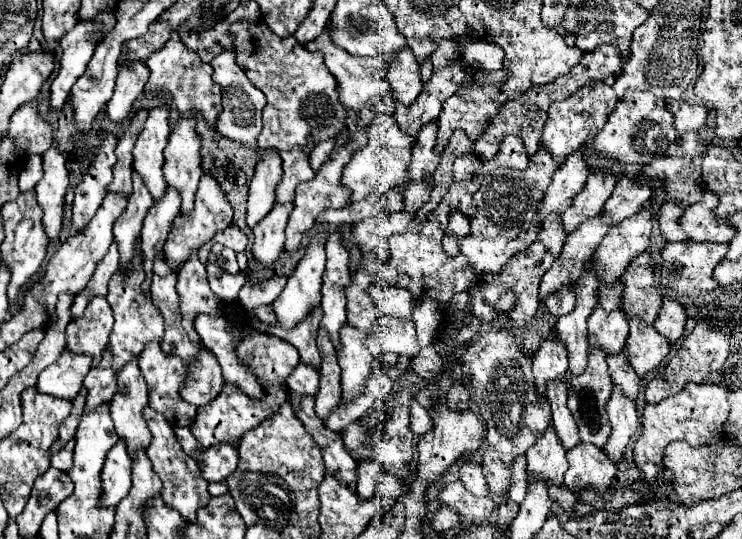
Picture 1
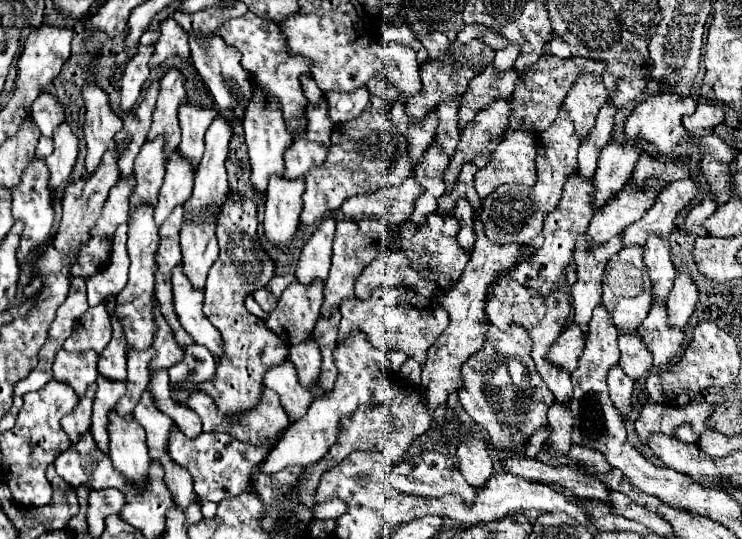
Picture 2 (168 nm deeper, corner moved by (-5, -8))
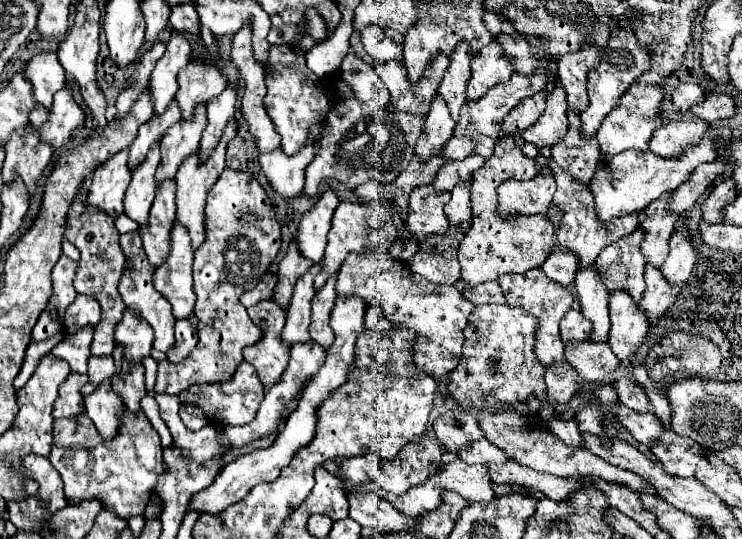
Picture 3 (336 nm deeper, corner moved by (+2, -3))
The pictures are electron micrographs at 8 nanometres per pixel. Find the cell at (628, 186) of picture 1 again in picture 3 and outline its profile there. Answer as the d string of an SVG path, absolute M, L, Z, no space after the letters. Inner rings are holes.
M681 117L677 121L669 121L653 133L649 149L665 159L679 157L683 149L699 143L707 127L709 125L699 117Z

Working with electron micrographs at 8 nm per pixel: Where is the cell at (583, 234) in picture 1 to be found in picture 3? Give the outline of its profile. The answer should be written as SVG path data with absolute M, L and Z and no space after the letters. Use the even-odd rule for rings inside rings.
M707 129L699 145L685 149L683 155L677 159L663 159L651 151L639 149L629 149L619 155L601 155L595 177L591 179L591 191L595 197L595 211L599 219L609 221L611 217L623 217L627 213L643 211L651 201L659 199L663 193L675 191L681 183L689 181L689 175L697 165L719 161L723 157L717 151L715 141L717 141L715 131Z

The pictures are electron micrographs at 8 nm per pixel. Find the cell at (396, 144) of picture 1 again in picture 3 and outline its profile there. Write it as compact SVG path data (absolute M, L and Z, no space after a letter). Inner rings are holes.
M437 55L421 75L419 83L411 83L407 79L407 69L403 67L401 61L387 61L385 65L379 67L379 75L385 83L385 87L391 93L391 103L397 111L405 113L417 113L417 115L427 115L431 97L437 93L437 87L447 73L449 67L449 57L447 55Z

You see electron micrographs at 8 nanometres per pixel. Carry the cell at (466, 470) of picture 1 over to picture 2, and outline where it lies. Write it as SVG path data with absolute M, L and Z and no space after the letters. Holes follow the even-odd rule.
M468 432L464 442L458 446L458 460L460 460L460 472L464 480L474 488L484 488L486 480L492 476L492 460L488 456L488 448L484 442L484 436L480 432Z

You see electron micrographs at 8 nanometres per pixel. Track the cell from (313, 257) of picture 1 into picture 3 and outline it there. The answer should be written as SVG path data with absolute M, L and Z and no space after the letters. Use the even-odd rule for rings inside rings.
M327 189L319 201L303 213L301 225L299 225L299 247L301 253L307 259L313 259L313 263L323 259L325 253L325 243L327 243L327 233L331 227L331 217L333 211L339 205L339 197L333 189Z

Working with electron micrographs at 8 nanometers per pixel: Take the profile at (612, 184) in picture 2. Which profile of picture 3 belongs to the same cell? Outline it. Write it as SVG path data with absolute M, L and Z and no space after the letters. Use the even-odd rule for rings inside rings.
M633 83L597 131L601 151L607 155L615 155L625 149L649 149L649 141L651 141L653 131L663 125L663 115L661 115L663 101L665 101L665 87L663 85Z

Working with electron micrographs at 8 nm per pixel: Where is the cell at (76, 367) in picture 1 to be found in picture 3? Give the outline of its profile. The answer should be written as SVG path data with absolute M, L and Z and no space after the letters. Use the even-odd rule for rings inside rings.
M83 327L77 333L67 333L61 343L57 343L51 353L69 363L71 371L87 373L87 359L91 355L89 347L93 341L93 327Z

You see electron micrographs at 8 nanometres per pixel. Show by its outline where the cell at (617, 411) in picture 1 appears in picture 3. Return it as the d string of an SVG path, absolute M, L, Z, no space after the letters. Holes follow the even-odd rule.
M595 341L565 343L565 361L569 361L587 383L603 381L619 367L619 359L611 351L609 343Z

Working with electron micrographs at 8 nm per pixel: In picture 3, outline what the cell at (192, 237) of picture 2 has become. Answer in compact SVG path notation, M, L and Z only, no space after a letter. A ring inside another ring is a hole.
M231 117L229 123L227 123L227 127L223 129L223 137L221 137L219 145L215 147L215 151L205 161L201 161L199 153L191 153L187 159L183 159L183 163L179 165L179 171L175 175L175 179L177 179L177 193L175 193L177 221L183 223L189 229L193 249L197 249L199 243L203 243L203 239L205 239L205 235L203 235L203 207L205 207L205 199L207 199L209 189L215 185L215 181L219 179L219 175L221 175L221 171L225 167L225 151L227 151L229 141L235 135L237 135L237 121L235 121L235 117Z

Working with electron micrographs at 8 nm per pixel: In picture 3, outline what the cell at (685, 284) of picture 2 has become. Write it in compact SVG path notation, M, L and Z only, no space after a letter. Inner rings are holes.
M685 221L675 223L675 231L671 235L669 247L671 247L671 251L665 259L665 263L661 265L661 271L671 285L685 287L685 281L697 261L697 251L691 245L691 231L687 229Z

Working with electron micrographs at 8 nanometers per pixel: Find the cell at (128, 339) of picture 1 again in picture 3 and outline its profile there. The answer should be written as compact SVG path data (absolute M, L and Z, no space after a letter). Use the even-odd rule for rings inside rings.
M159 141L151 145L151 151L147 153L145 161L135 167L131 185L125 193L125 215L143 225L147 221L151 203L155 199L155 169L161 161L161 151L159 151Z

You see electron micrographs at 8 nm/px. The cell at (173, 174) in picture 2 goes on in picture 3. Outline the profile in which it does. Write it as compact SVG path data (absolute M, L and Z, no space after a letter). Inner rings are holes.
M205 105L195 107L195 113L191 119L179 119L173 127L167 129L167 133L161 139L161 165L157 167L157 183L163 179L175 177L175 171L179 163L195 153L199 149L201 133L207 125L207 113Z

